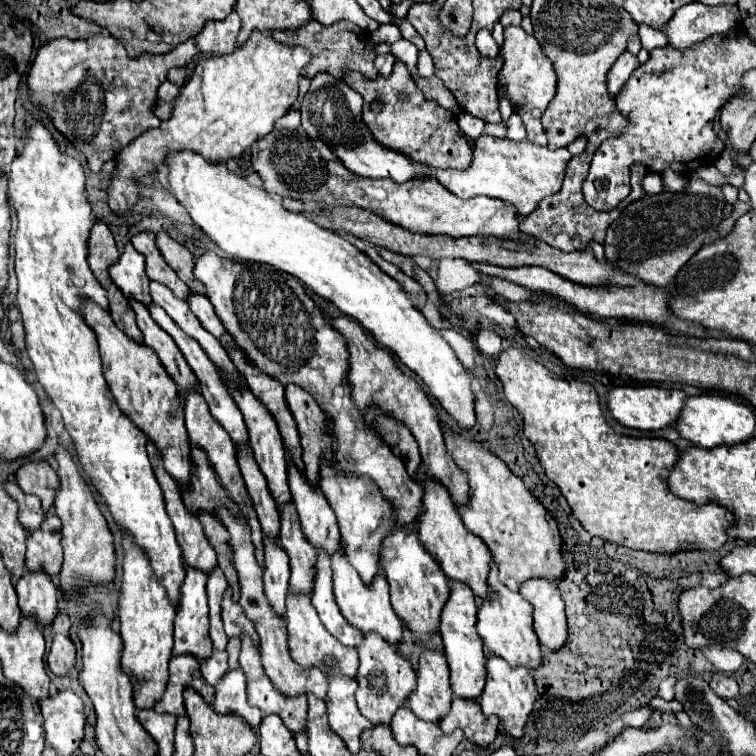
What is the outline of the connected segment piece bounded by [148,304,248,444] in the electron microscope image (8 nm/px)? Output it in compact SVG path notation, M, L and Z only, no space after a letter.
M150 304L150 306L148 306L148 312L150 312L150 316L174 338L174 342L178 344L180 352L184 354L186 362L190 364L190 368L194 370L194 374L196 374L196 378L198 378L198 382L200 382L200 392L202 392L204 400L208 400L208 406L210 406L212 416L216 416L216 420L220 420L220 424L222 424L224 430L232 436L232 440L234 440L236 444L246 444L246 442L248 442L248 434L246 434L246 426L244 426L242 414L240 414L236 402L232 400L232 396L228 394L228 390L226 390L224 382L220 380L220 376L216 376L218 372L216 372L216 366L212 366L212 360L208 360L206 352L200 348L200 344L196 344L196 340L192 340L186 332L180 332L180 328L176 328L174 320L164 312L164 308L160 308L158 304Z

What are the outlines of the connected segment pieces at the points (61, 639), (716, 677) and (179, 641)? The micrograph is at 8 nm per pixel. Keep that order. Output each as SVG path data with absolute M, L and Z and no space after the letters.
M54 634L52 648L48 652L46 662L48 662L50 672L54 672L56 676L66 674L76 664L76 648L74 648L74 642L68 636L64 636L64 634Z
M712 672L712 676L710 676L710 686L712 686L712 690L714 690L720 698L724 698L724 700L738 696L738 682L736 682L732 676L724 674L724 672Z
M186 566L186 578L180 588L180 600L174 624L174 654L194 652L198 658L208 658L212 640L208 640L208 604L206 604L206 574Z

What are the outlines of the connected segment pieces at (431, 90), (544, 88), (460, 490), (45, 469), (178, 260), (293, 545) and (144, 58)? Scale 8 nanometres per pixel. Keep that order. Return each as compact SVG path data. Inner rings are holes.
M412 76L417 86L424 92L424 96L427 100L434 100L440 104L443 108L450 110L455 116L459 115L461 111L457 105L453 94L444 86L443 82L437 77L432 76L429 78L418 76Z
M508 26L504 30L504 36L506 36L506 42L502 46L504 66L500 70L500 88L504 88L506 94L510 96L514 112L518 112L522 116L524 126L528 130L528 140L534 144L546 146L548 140L546 140L546 132L540 124L540 118L556 94L558 78L554 72L554 64L542 52L542 46L536 40L536 36L526 34L522 26Z
M346 316L332 318L328 322L348 342L348 350L350 350L350 372L348 372L348 380L352 384L352 398L354 398L356 406L364 412L370 404L378 404L382 410L386 410L394 418L402 420L410 428L410 432L414 434L416 442L418 442L422 462L428 466L428 474L434 476L436 480L440 480L448 488L448 492L452 494L452 500L456 504L464 504L464 500L468 500L468 488L470 488L468 486L468 476L454 462L454 458L446 452L442 430L440 430L440 422L436 418L436 412L434 412L428 396L420 388L420 384L414 378L410 378L408 374L404 374L402 368L398 366L394 354L388 352L388 350L384 350L384 348L380 348L364 332L364 328L358 322L354 322L354 320L346 318Z
M26 462L16 472L16 482L26 494L34 494L42 500L42 508L48 510L54 504L54 494L58 488L56 470L44 462Z
M158 232L156 234L156 246L158 246L160 254L164 256L164 260L174 268L174 272L178 274L178 278L184 280L190 286L190 290L196 290L200 294L206 294L204 292L204 286L194 280L194 274L192 274L194 256L190 254L190 250L184 244L176 242L166 232Z
M294 500L278 504L280 512L280 544L288 548L290 556L290 590L292 592L312 592L312 572L316 562L316 548L308 542L302 532L302 524L296 512Z
M234 10L224 20L208 22L198 36L178 44L174 50L156 56L144 52L138 58L130 58L124 44L108 32L88 40L50 40L38 50L28 74L32 102L40 104L54 126L88 158L90 170L100 172L104 162L116 158L142 132L160 126L162 120L152 112L152 98L166 80L168 70L186 67L198 54L232 52L238 30L240 18Z

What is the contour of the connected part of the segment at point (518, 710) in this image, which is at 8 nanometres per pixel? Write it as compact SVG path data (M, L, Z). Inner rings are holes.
M486 652L486 672L488 672L486 674L486 686L484 686L484 692L478 698L478 704L482 706L484 716L496 714L502 720L504 730L510 736L520 738L522 728L524 728L524 724L526 724L526 720L532 712L534 700L538 696L534 678L530 676L530 670L526 666L510 666L508 662L504 662L504 658Z

